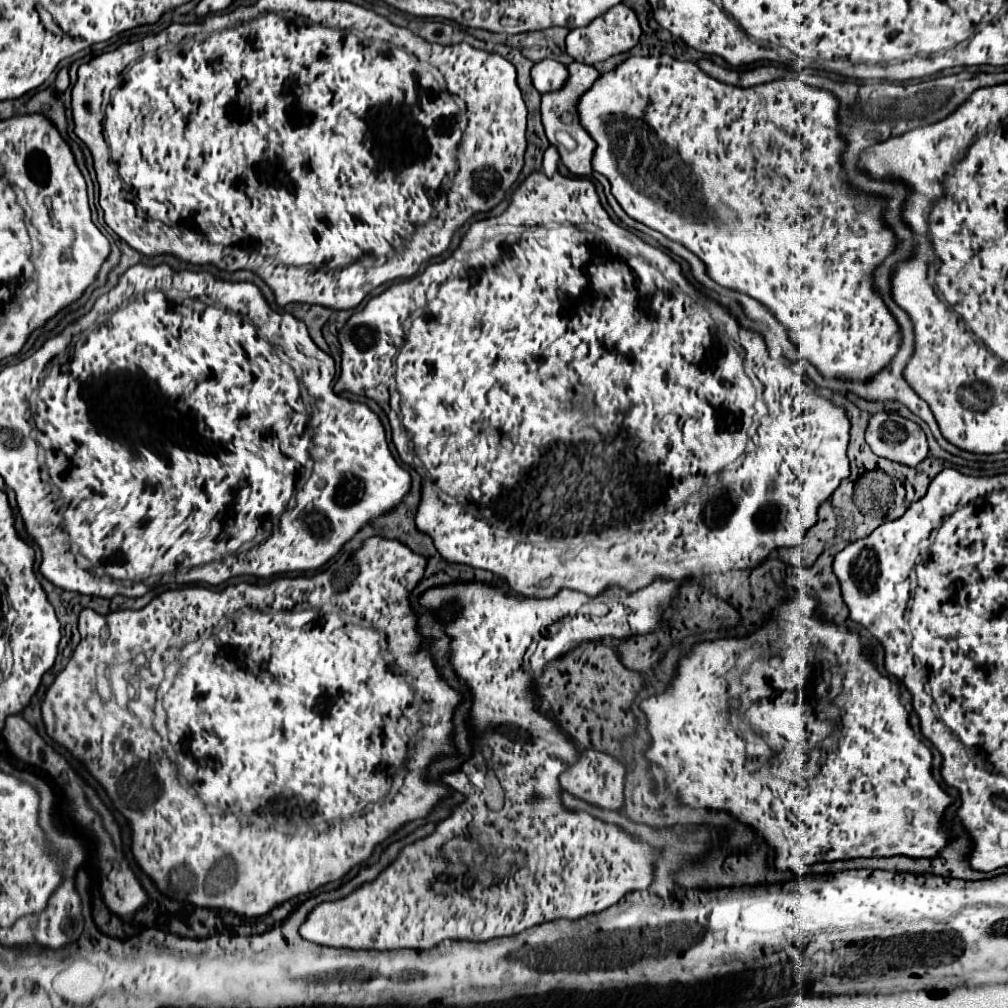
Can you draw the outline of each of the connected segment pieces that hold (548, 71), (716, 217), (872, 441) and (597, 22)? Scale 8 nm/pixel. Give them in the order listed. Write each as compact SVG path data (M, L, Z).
M542 59L532 67L532 83L540 93L554 91L566 81L566 67L554 59Z
M660 55L660 57L628 57L616 69L602 73L596 79L596 83L578 99L576 109L582 127L596 141L592 167L594 171L608 177L612 185L612 195L616 197L620 207L632 219L648 225L654 231L660 231L668 239L692 251L706 265L710 279L714 279L718 285L744 293L772 311L774 317L788 329L790 341L818 369L818 373L822 373L822 377L842 379L850 383L866 383L894 359L894 355L902 347L902 331L896 317L890 313L884 299L874 289L874 271L886 257L890 257L890 253L898 245L898 239L890 229L890 225L884 219L880 219L882 209L886 207L886 197L866 195L852 189L848 183L840 183L840 153L844 153L848 143L844 139L842 123L838 117L840 99L834 93L810 87L798 79L776 79L748 89L734 87L718 79L708 79L708 75L692 61L680 61L670 55Z
M876 413L866 429L866 443L880 457L916 467L928 455L928 441L922 427L896 413Z
M620 3L620 5L614 5L612 9L608 9L606 13L602 13L600 17L596 17L590 25L572 29L566 37L566 51L568 51L568 55L574 57L574 61L594 65L598 61L608 59L610 55L630 51L638 43L638 39L640 39L640 23L636 19L636 13L630 7Z

